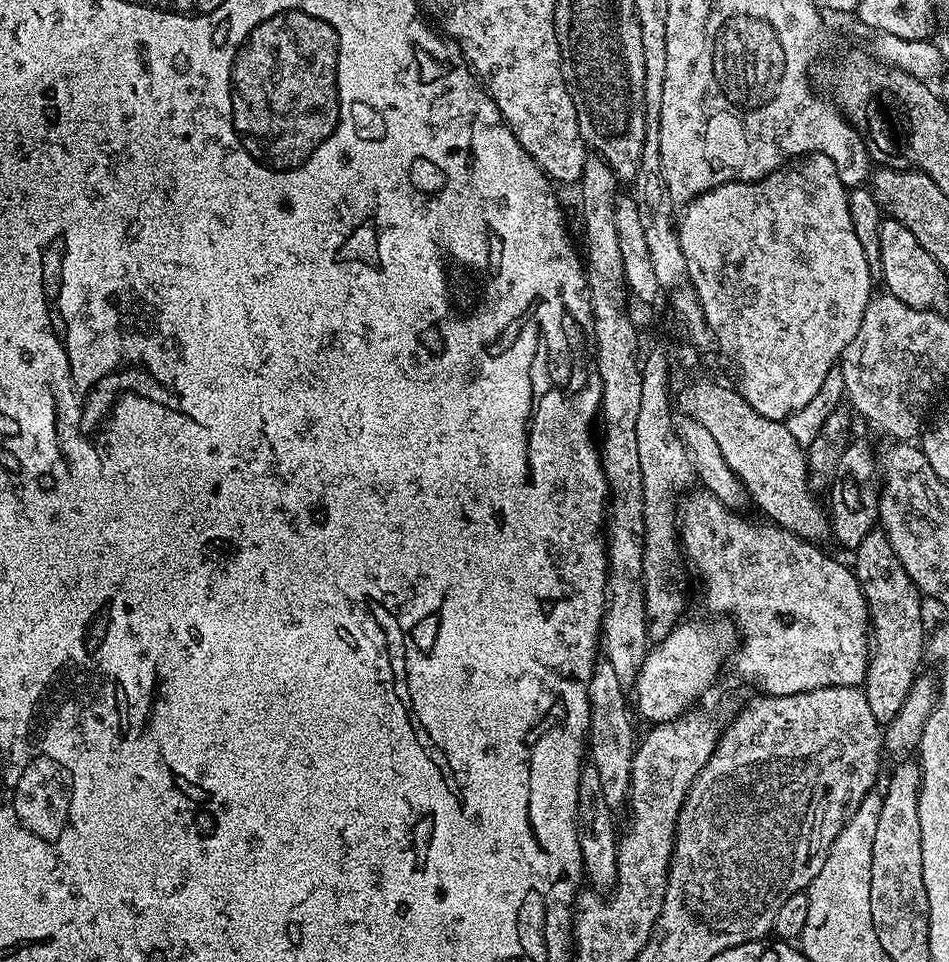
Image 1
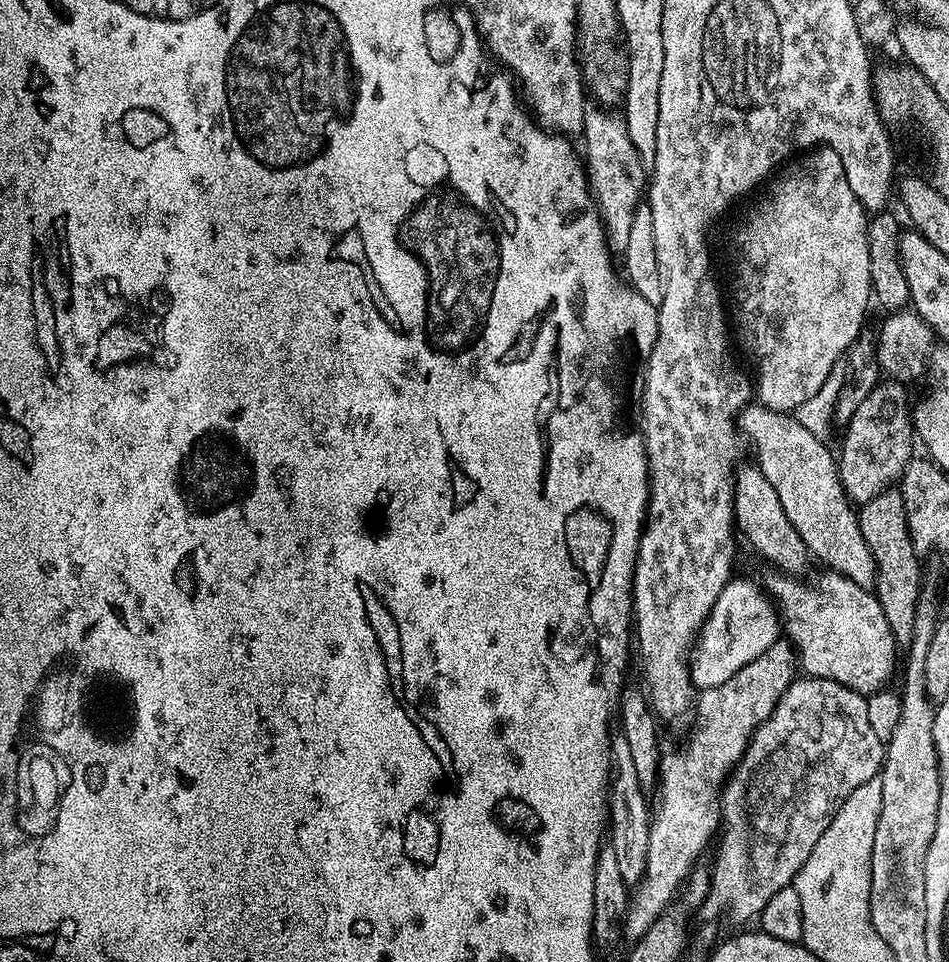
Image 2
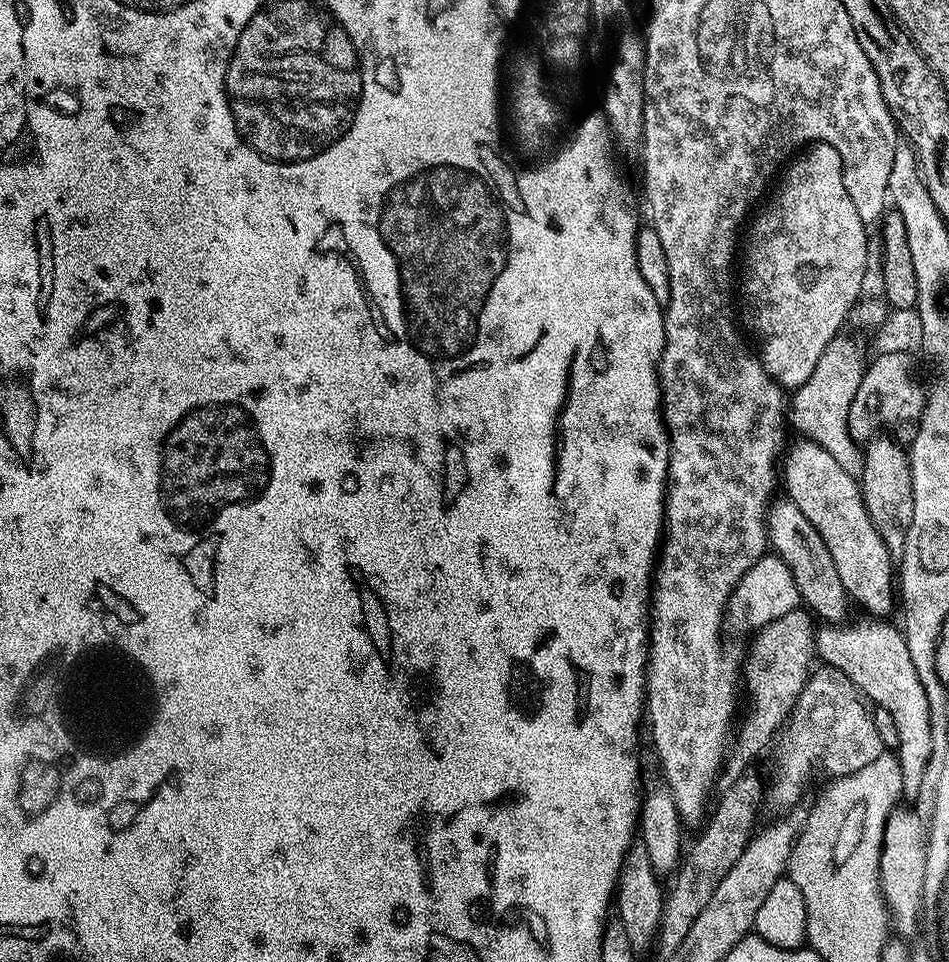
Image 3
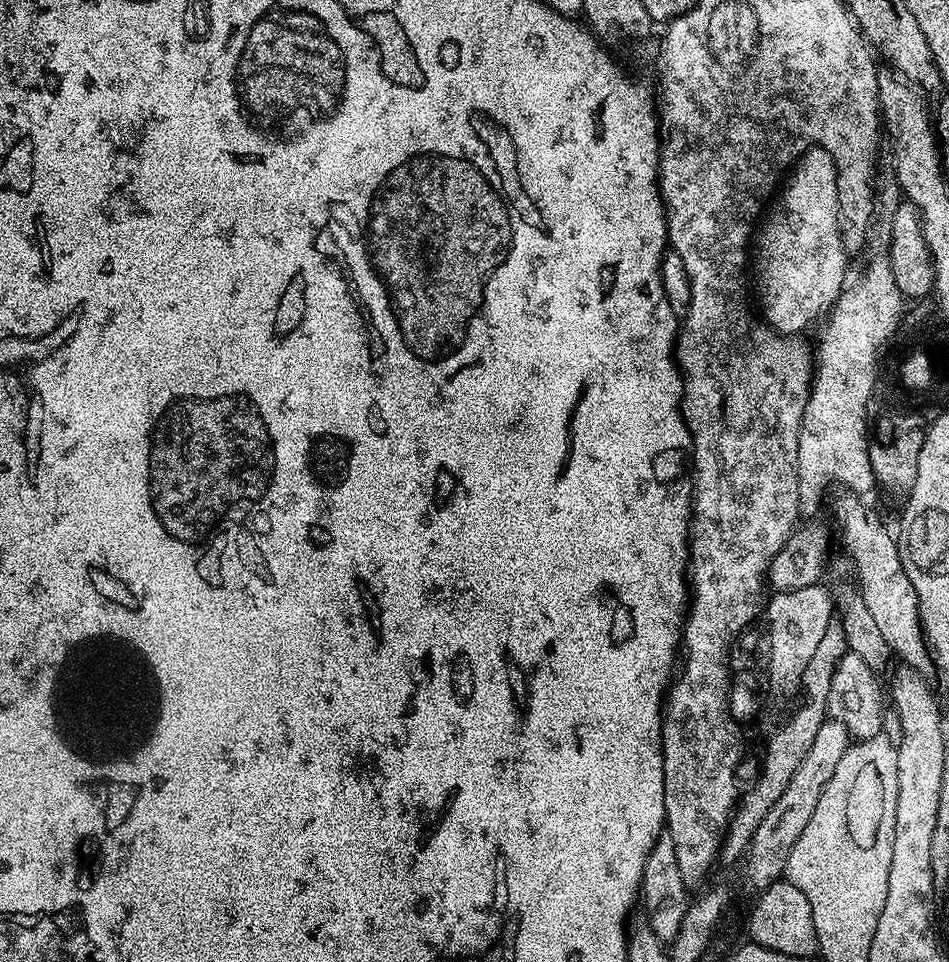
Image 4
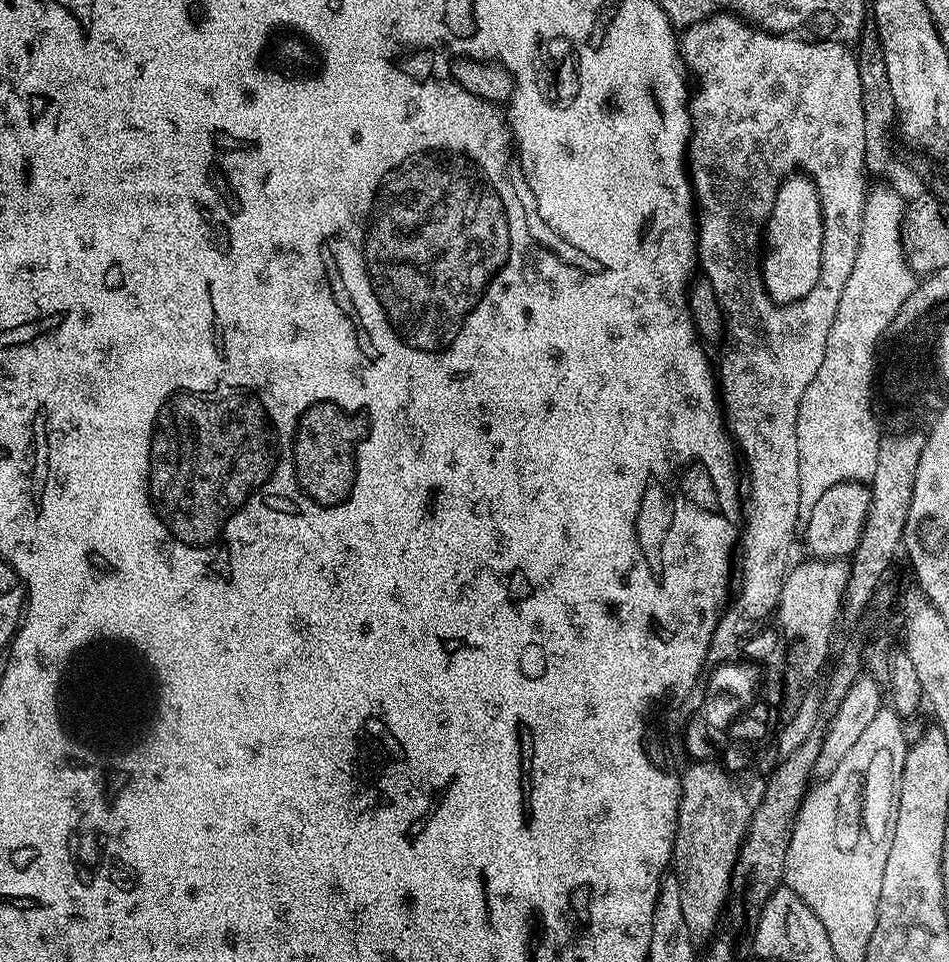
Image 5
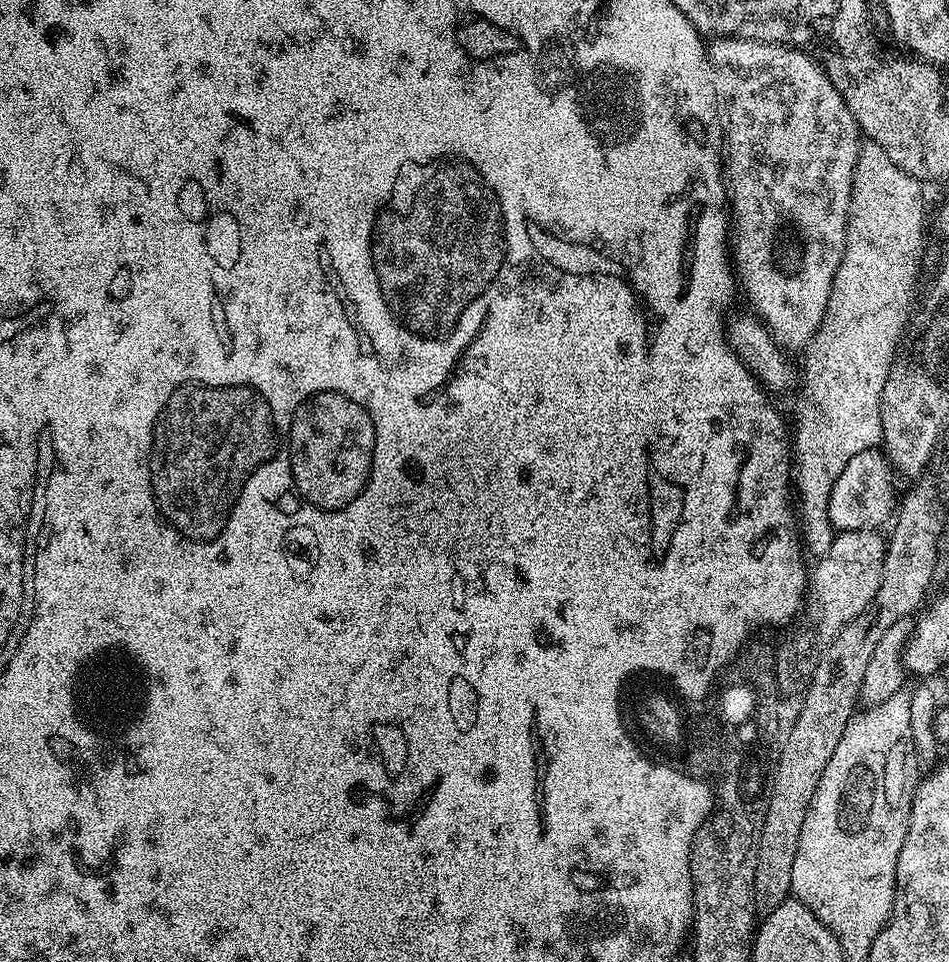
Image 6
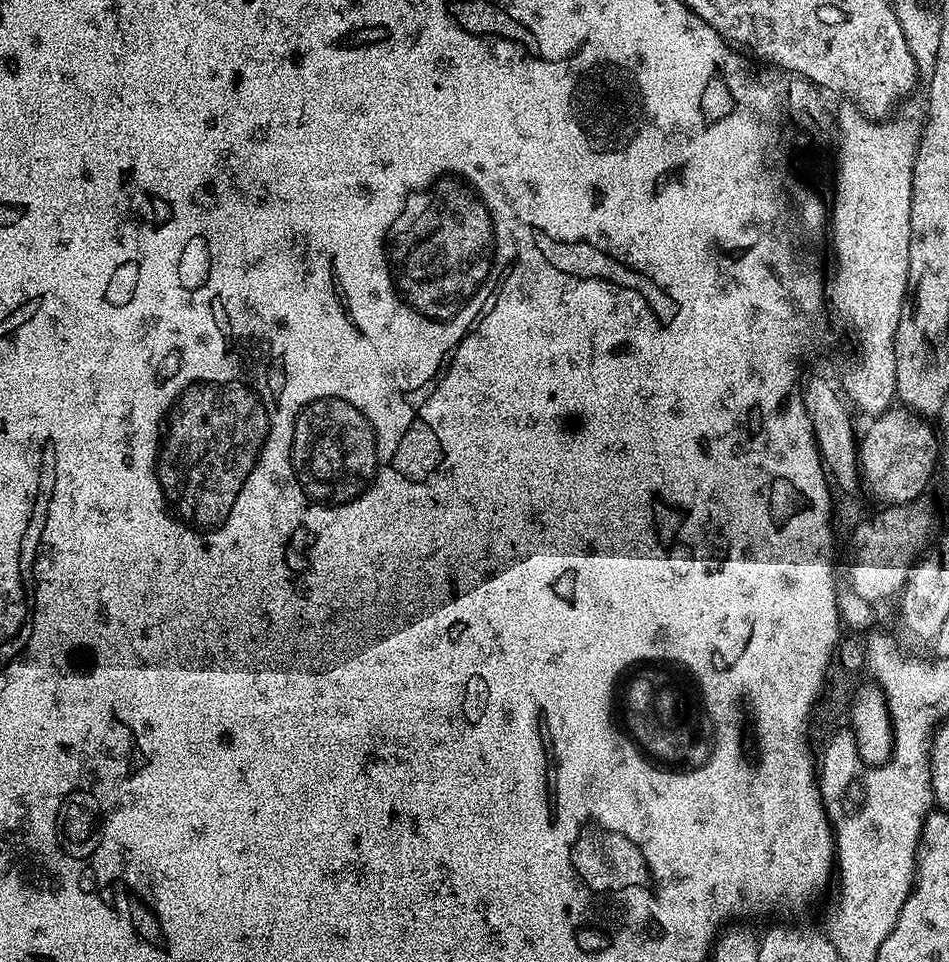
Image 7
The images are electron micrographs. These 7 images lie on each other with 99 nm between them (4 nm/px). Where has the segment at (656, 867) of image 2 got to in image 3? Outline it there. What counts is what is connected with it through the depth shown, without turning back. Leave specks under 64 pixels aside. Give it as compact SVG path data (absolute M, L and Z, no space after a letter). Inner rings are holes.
M796 607L766 627L755 633L756 641L748 652L744 664L742 660L742 688L748 691L748 704L752 709L740 724L740 733L735 733L730 755L722 769L729 781L745 775L748 763L775 741L784 721L802 694L804 683L808 681L813 667L816 650L816 634L813 617L803 607ZM812 664L812 665L811 665ZM809 667L809 668L808 668ZM736 744L736 745L735 745ZM768 744L768 745L767 745Z

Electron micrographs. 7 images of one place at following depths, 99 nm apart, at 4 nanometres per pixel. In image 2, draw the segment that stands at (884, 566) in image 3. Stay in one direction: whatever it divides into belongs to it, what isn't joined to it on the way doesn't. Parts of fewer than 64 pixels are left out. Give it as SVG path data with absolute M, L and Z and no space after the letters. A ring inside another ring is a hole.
M759 402L749 403L748 407L741 410L738 417L738 427L756 451L754 464L760 468L767 482L774 486L782 507L790 522L794 524L795 530L801 535L805 546L813 557L816 556L824 563L825 569L842 574L850 578L850 582L858 582L858 586L871 589L876 582L876 564L871 550L866 544L859 528L859 515L844 487L840 481L840 469L837 457L827 448L825 441L819 436L810 434L802 422L798 422L795 415L786 412L775 412L765 408Z

